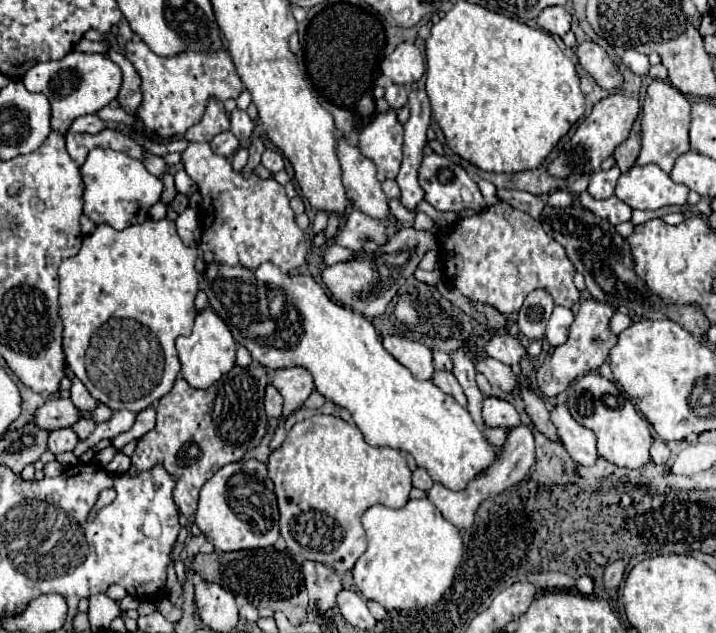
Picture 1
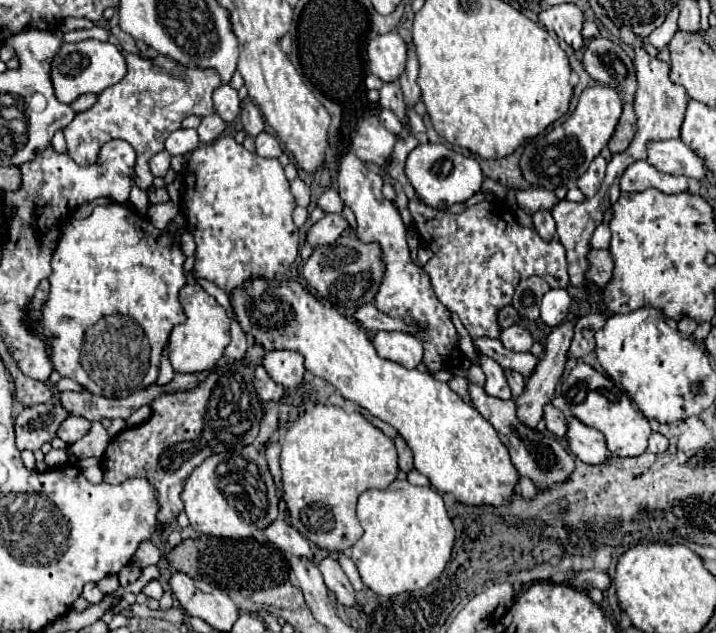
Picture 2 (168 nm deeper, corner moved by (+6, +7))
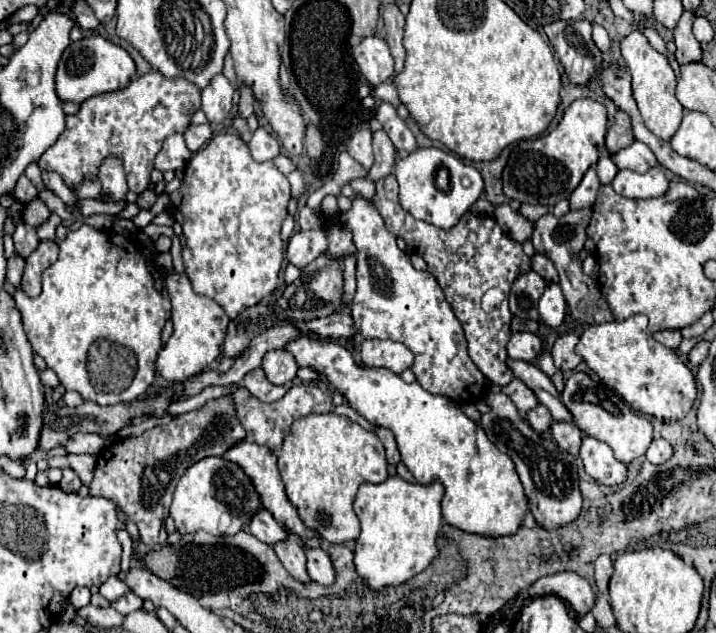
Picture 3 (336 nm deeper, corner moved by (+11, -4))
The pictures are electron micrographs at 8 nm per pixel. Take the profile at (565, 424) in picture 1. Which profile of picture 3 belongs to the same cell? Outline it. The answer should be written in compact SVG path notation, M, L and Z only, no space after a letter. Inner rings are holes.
M582 437L578 457L584 463L584 471L598 483L618 485L626 479L626 465L616 461L612 449L594 437Z

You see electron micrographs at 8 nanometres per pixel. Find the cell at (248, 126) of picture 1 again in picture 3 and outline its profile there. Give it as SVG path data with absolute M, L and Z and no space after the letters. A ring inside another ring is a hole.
M216 75L208 87L202 89L202 111L210 123L222 123L232 109L234 87L224 75Z

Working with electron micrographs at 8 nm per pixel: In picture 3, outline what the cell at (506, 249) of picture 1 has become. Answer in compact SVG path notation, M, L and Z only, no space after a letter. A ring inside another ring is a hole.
M388 175L380 179L380 183L376 183L374 205L386 221L388 231L402 237L406 245L428 263L428 273L438 281L446 301L452 305L454 315L464 327L470 359L476 363L476 367L484 373L484 377L490 383L506 387L512 381L512 373L504 363L508 357L506 343L510 339L512 319L508 311L508 301L502 301L498 307L486 313L480 307L480 299L492 287L500 287L504 293L508 293L512 283L532 269L530 257L524 253L522 245L510 239L498 227L494 217L480 217L470 211L464 213L452 229L440 229L426 221L414 219L408 211L402 209L398 201L398 181L394 175Z

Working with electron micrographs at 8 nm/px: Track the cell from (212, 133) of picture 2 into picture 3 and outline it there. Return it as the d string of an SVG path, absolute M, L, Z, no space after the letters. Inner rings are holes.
M208 123L204 125L190 125L186 131L184 131L184 139L186 139L186 145L192 153L200 151L212 137L212 129Z

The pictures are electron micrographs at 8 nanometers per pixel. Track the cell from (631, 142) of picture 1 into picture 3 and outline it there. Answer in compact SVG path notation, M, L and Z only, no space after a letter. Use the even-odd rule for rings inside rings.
M618 111L606 133L606 151L618 153L620 149L626 149L632 141L634 141L634 135L632 135L630 119L624 111Z

